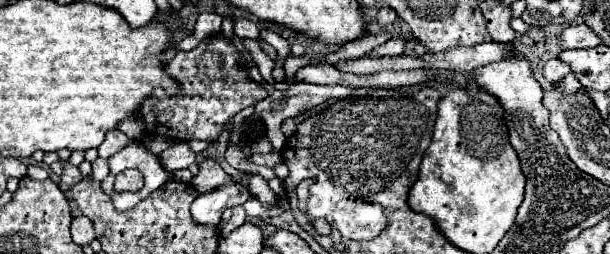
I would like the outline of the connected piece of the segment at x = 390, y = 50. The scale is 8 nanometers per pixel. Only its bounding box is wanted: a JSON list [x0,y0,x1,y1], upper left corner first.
[365,38,405,56]

